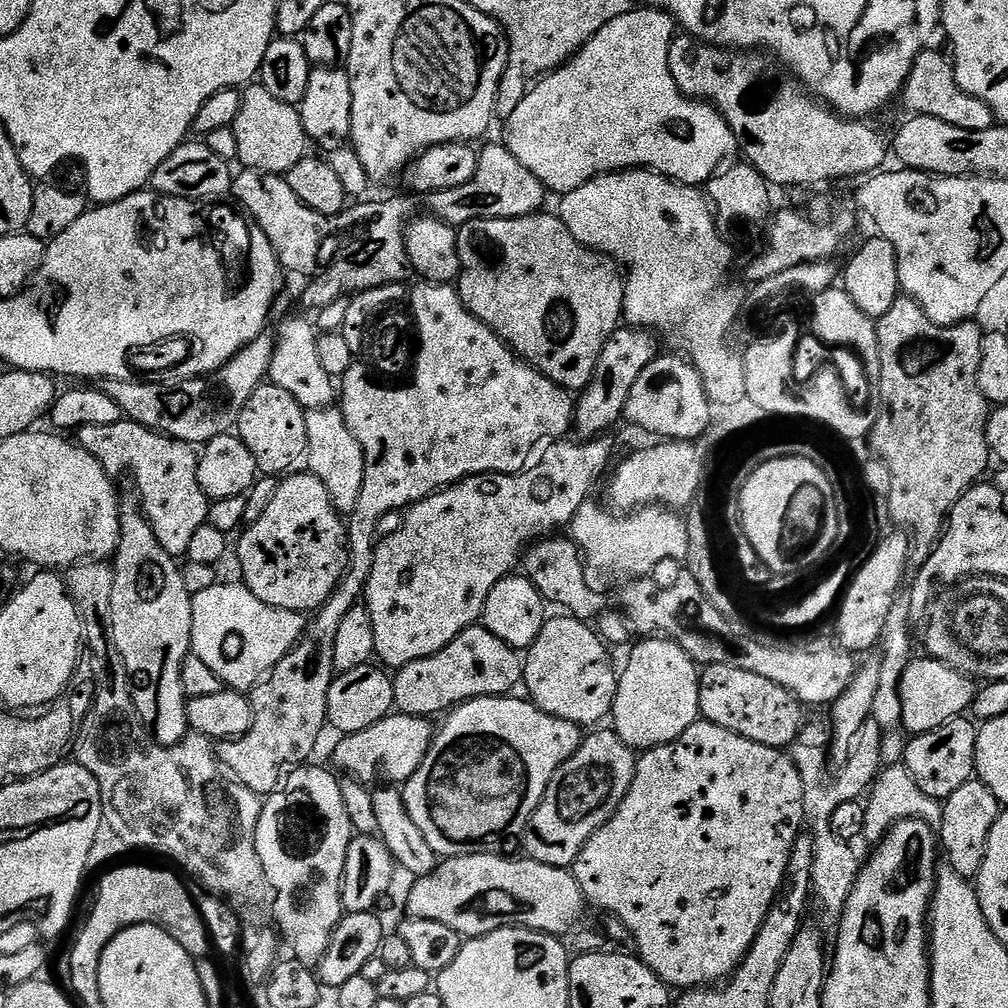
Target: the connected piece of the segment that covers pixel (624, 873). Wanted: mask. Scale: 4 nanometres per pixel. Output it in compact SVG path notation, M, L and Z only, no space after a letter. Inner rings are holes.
M701 718L695 724L691 724L674 742L647 749L637 759L636 773L630 782L626 798L613 816L589 838L586 846L582 846L570 871L578 882L585 901L591 907L593 904L596 908L605 908L624 923L625 930L632 935L632 940L636 943L635 951L639 959L644 961L644 965L651 972L656 973L659 980L676 990L691 990L727 981L740 967L758 930L764 925L770 906L776 900L776 891L784 881L792 847L795 846L796 838L801 835L804 827L802 778L791 755L778 748L762 746L750 738L742 738L737 732L731 732Z

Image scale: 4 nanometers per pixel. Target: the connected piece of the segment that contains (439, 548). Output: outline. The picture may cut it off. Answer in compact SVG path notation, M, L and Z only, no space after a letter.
M561 438L549 443L539 453L540 461L538 456L535 463L523 472L510 476L501 472L468 476L451 488L427 496L403 513L400 528L394 529L376 545L374 566L362 597L374 626L375 655L378 660L380 656L379 663L385 669L405 668L410 662L426 658L454 642L458 634L473 627L483 617L490 590L494 590L502 578L517 571L529 545L545 534L555 533L552 532L555 528L572 524L579 517L576 515L587 502L592 487L613 463L612 444L604 439L608 438L588 438L580 442L584 444L575 444L572 438Z

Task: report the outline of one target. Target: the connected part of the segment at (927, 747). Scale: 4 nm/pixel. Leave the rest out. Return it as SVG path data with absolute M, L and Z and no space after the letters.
M955 716L934 730L913 735L905 743L902 763L922 794L931 800L943 802L950 798L950 794L954 794L954 790L958 790L958 786L966 786L966 782L973 779L976 771L977 731L977 725L971 719Z

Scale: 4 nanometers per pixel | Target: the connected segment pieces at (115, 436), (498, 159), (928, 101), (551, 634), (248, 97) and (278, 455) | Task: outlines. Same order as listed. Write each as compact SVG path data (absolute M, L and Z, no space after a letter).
M122 419L110 426L86 426L79 429L78 443L88 452L96 452L96 440L108 440L112 448L128 455L128 464L136 475L139 503L150 522L158 542L174 558L187 557L190 541L201 526L208 522L210 501L198 486L198 452L193 445L151 432L146 426Z
M503 143L488 144L478 152L476 173L466 186L431 193L427 197L431 215L446 224L459 226L471 220L513 220L523 216L534 216L541 211L546 189L543 182L534 178L518 158L505 148Z
M927 48L920 52L918 58L912 64L911 73L907 82L901 89L900 103L909 111L909 115L936 117L940 121L946 122L948 125L958 126L959 129L986 130L995 127L995 113L981 99L965 94L965 92L957 86L955 67L944 53L940 54L935 48Z
M560 614L545 619L538 638L532 647L527 649L523 657L524 674L523 687L528 687L527 695L540 711L562 718L571 724L587 726L596 724L599 720L607 721L612 711L612 703L616 701L617 678L614 676L611 665L610 648L598 635L595 627L589 626L585 621L578 620L571 614Z
M252 82L243 89L240 98L240 109L238 118L232 123L232 133L234 138L238 138L238 154L236 160L239 161L245 169L253 172L274 172L277 174L287 174L299 160L303 160L306 155L304 147L310 144L309 138L304 132L302 118L300 117L299 107L295 104L278 102L270 90L266 90L264 85L259 82Z
M265 382L256 388L254 394L246 402L246 406L240 410L238 428L239 424L240 441L244 443L246 450L250 450L257 469L265 477L279 477L281 474L295 469L292 467L299 460L301 463L305 459L308 451L306 410L278 385Z

